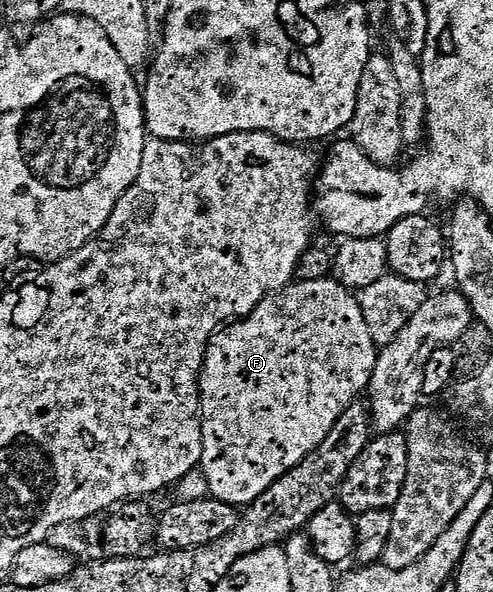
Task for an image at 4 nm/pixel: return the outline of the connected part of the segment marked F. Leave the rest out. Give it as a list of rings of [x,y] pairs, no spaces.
[[[335,277],[327,278],[308,279],[305,283],[296,281],[284,290],[268,295],[249,315],[217,331],[208,342],[204,367],[200,370],[200,428],[204,438],[200,467],[204,471],[205,481],[208,482],[207,494],[211,498],[240,509],[262,497],[262,493],[266,493],[270,485],[274,485],[284,474],[294,469],[307,455],[314,453],[314,449],[318,449],[318,445],[326,441],[326,433],[334,429],[338,417],[342,417],[342,413],[346,413],[346,409],[350,409],[350,405],[367,392],[376,364],[377,345],[370,337],[370,329],[366,329],[366,317],[362,317],[359,298],[347,287],[343,287]]]

